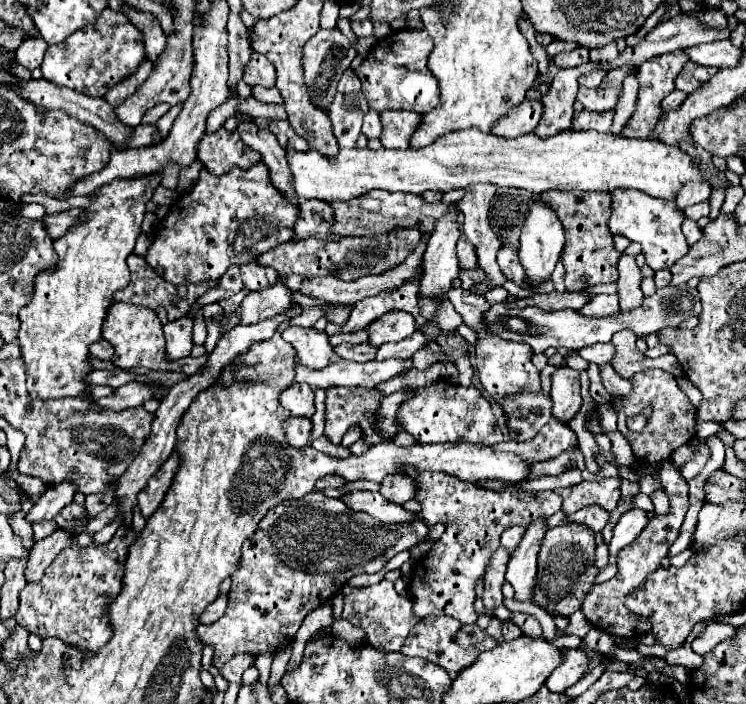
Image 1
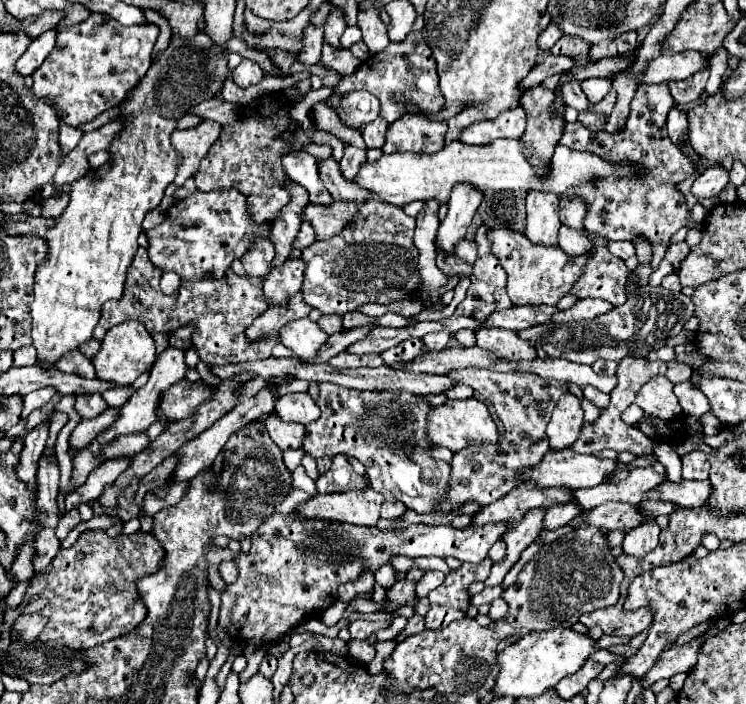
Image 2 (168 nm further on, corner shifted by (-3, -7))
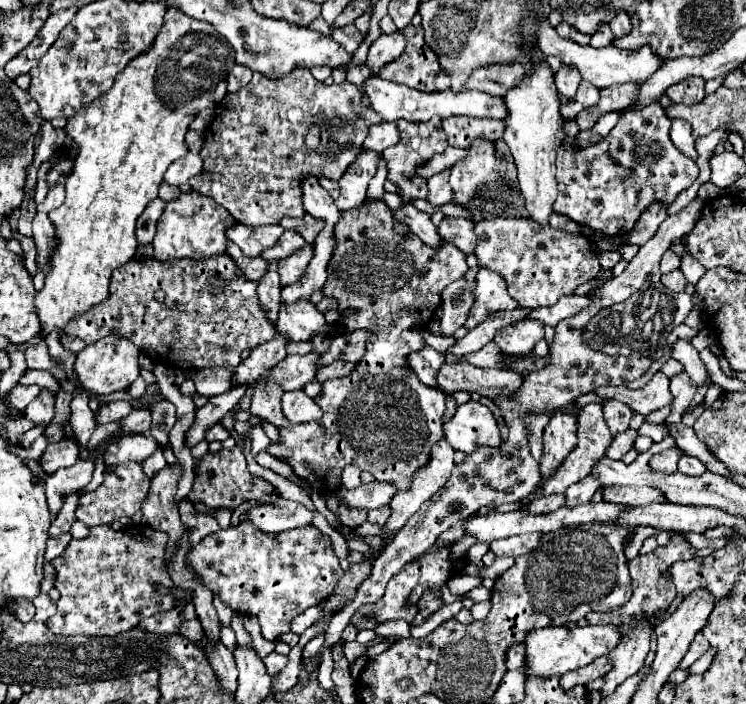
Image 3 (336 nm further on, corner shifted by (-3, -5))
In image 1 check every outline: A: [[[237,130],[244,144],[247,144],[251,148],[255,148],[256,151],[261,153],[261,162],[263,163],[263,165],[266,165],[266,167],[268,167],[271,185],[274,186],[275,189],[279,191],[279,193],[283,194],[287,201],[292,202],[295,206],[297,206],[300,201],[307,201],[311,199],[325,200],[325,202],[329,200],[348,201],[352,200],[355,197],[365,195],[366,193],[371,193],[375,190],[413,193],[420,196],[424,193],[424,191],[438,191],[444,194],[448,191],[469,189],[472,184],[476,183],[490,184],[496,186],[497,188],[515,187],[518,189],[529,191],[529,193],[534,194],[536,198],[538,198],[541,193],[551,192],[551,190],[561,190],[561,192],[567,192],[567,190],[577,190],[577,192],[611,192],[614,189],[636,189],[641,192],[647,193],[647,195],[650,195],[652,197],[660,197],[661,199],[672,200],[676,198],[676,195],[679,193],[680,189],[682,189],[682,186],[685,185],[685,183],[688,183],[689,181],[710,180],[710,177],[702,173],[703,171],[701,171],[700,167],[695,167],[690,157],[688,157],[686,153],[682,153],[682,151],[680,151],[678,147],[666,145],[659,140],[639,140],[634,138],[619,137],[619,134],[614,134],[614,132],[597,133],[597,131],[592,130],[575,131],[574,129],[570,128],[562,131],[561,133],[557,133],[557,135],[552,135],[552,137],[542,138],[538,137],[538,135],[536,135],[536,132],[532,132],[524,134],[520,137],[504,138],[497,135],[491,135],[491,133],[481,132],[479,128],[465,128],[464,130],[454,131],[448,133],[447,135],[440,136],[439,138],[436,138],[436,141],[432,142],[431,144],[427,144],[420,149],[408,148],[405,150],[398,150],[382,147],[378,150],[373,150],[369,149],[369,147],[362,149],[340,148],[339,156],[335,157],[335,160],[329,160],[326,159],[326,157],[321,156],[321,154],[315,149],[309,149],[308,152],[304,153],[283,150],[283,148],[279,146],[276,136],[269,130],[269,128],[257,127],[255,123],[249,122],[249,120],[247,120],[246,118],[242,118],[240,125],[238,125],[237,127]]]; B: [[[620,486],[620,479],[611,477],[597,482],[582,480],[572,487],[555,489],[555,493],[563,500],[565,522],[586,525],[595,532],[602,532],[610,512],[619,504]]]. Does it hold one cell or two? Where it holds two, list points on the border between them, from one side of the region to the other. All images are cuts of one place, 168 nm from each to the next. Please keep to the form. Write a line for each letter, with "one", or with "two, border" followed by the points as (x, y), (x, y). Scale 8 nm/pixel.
A: two, border (287, 151), (288, 166), (293, 174), (294, 192), (300, 200)
B: two, border (609, 512), (597, 504), (588, 504), (566, 514)

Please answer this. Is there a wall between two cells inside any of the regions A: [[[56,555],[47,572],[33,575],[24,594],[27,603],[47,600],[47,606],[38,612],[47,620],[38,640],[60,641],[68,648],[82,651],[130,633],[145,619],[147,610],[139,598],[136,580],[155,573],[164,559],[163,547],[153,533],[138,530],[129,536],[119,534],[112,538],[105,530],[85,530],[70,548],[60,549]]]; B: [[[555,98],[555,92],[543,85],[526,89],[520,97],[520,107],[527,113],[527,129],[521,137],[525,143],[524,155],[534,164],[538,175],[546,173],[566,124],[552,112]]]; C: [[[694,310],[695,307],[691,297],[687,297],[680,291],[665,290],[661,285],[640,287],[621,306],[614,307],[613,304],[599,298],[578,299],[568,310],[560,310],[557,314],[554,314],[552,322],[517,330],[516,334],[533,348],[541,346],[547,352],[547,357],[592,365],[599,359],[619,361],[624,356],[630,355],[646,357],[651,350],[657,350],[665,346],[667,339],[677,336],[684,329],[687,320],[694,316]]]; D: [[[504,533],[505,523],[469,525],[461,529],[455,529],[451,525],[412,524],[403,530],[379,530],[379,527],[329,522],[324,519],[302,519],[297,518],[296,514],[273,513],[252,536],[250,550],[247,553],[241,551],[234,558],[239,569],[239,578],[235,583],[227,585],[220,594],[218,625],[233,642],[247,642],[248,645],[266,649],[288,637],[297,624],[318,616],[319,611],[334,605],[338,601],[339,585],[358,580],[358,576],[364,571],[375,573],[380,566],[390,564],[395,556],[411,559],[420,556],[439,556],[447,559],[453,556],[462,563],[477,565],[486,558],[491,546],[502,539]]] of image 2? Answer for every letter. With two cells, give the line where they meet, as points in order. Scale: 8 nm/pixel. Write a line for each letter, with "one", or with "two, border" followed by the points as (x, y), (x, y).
A: one
B: one
C: two, border (614, 307), (606, 313), (596, 315), (590, 319), (559, 323), (552, 321)
D: one

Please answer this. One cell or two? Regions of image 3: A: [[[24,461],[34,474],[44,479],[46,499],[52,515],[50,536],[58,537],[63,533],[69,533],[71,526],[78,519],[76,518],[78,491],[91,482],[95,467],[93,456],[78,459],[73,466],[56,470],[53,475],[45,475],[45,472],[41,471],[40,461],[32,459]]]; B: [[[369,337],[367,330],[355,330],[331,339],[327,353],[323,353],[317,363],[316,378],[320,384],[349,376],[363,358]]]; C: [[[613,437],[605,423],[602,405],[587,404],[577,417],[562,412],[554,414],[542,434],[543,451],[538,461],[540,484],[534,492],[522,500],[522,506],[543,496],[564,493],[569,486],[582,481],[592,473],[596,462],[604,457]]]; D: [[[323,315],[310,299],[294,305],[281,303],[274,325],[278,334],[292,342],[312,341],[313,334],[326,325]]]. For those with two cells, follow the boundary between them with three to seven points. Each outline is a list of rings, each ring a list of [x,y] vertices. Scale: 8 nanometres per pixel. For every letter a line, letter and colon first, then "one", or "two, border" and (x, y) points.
A: two, border (77, 494), (75, 492), (71, 493), (64, 500), (54, 517)
B: two, border (355, 363), (337, 359), (318, 368)
C: two, border (576, 417), (576, 441), (574, 446), (554, 472), (536, 489)
D: one

